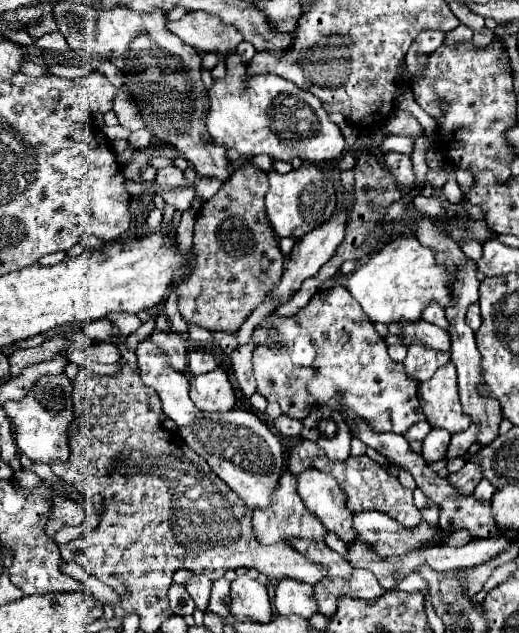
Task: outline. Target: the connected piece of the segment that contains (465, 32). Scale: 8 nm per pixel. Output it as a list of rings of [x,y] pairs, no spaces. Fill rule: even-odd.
[[[459,24],[455,30],[447,32],[447,38],[445,38],[443,44],[459,44],[459,42],[467,42],[467,40],[471,40],[471,36],[473,36],[473,30],[467,28],[467,26],[463,26],[463,24]]]

